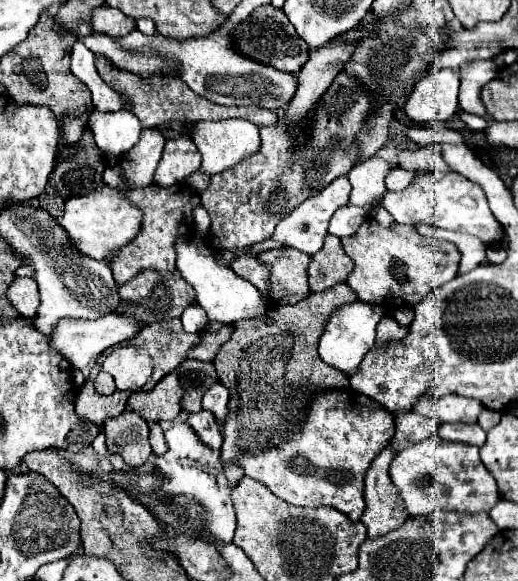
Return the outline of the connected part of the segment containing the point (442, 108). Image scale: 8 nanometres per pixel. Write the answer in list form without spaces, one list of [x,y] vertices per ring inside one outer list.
[[[441,69],[425,75],[411,91],[403,111],[420,124],[447,121],[457,111],[459,75],[453,69]]]

